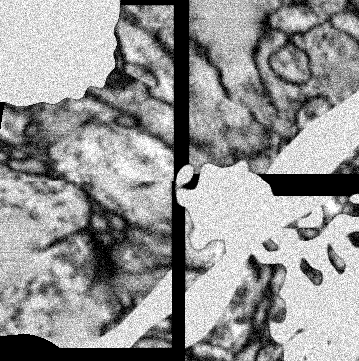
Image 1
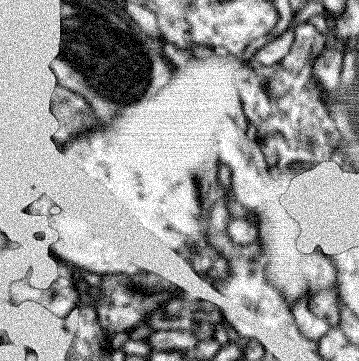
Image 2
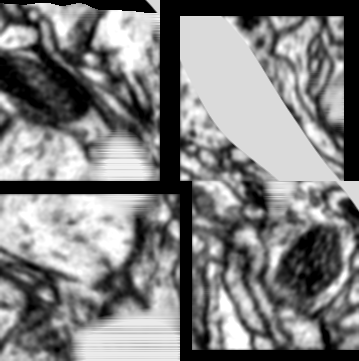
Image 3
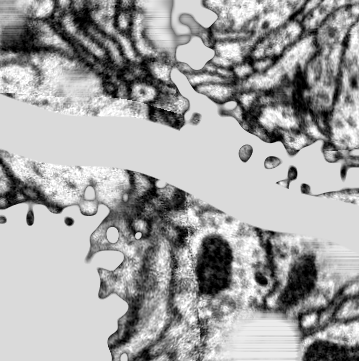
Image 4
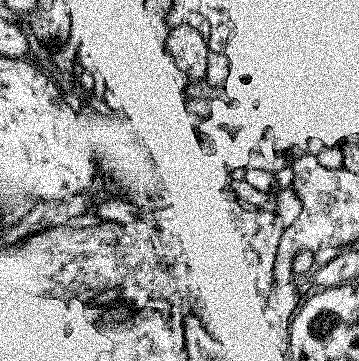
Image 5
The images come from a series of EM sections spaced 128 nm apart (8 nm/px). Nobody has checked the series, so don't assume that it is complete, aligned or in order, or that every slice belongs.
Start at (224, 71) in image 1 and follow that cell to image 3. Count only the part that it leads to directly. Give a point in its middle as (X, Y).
(225, 201)

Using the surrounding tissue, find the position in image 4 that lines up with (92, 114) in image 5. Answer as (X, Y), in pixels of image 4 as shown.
(123, 67)

